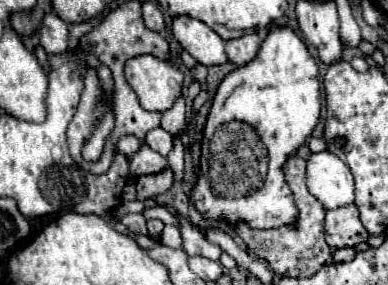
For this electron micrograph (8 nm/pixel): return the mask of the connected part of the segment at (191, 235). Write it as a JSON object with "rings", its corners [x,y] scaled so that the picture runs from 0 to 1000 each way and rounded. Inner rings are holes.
{"rings":[[[461,768],[461,804],[466,804],[466,825],[472,825],[472,874],[497,902],[497,895],[518,895],[518,902],[534,902],[534,909],[549,909],[549,916],[564,916],[564,895],[575,888],[559,860],[539,853],[528,839],[528,825],[482,768]]]}

